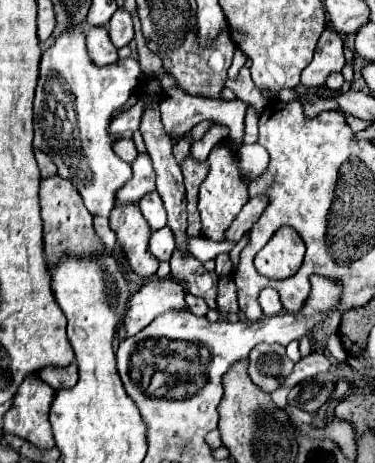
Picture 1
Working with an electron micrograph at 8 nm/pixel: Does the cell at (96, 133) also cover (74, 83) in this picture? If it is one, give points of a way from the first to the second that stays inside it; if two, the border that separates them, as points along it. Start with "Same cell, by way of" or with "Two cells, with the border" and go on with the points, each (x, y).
Same cell, by way of (87, 118), (82, 99)

